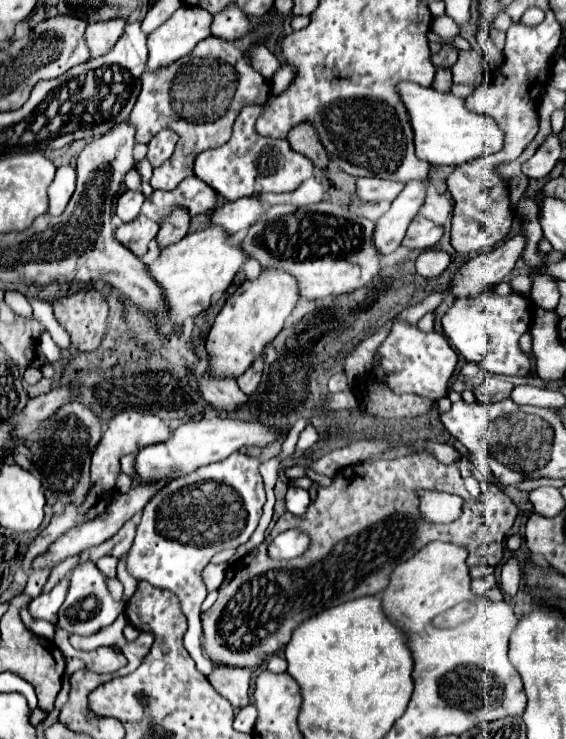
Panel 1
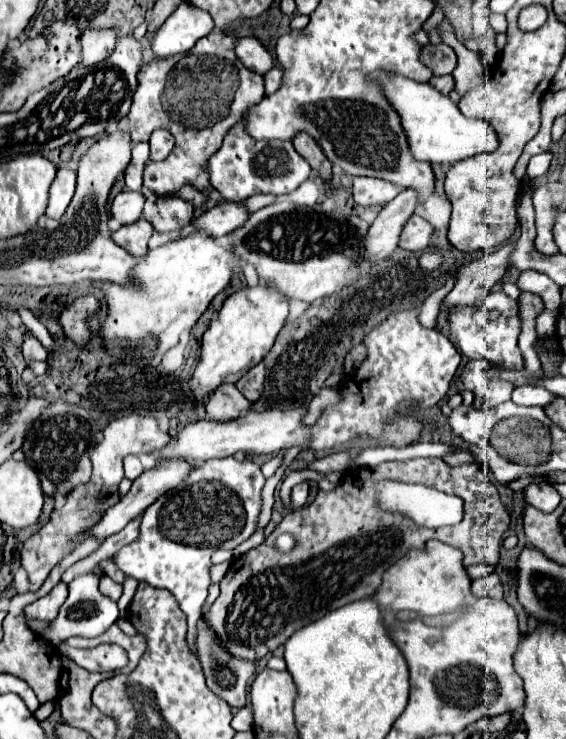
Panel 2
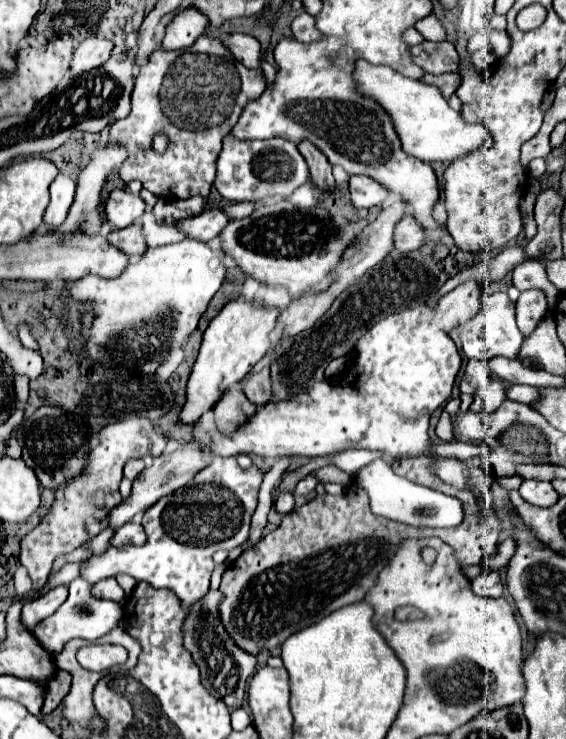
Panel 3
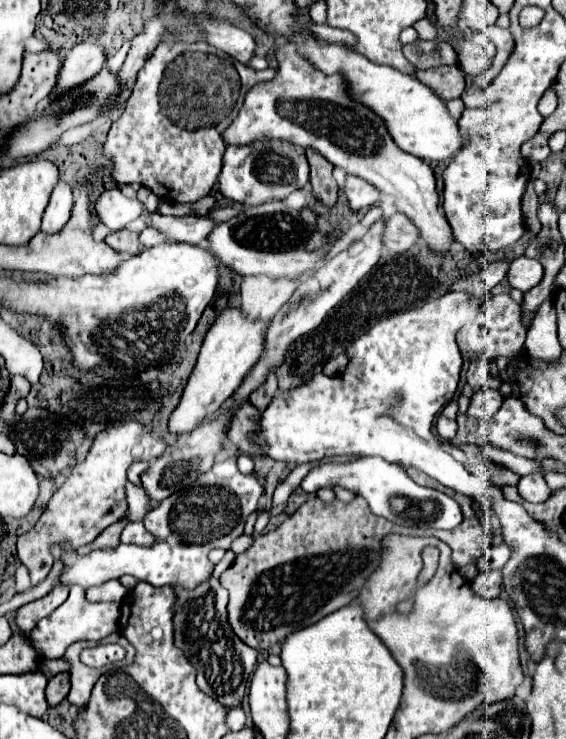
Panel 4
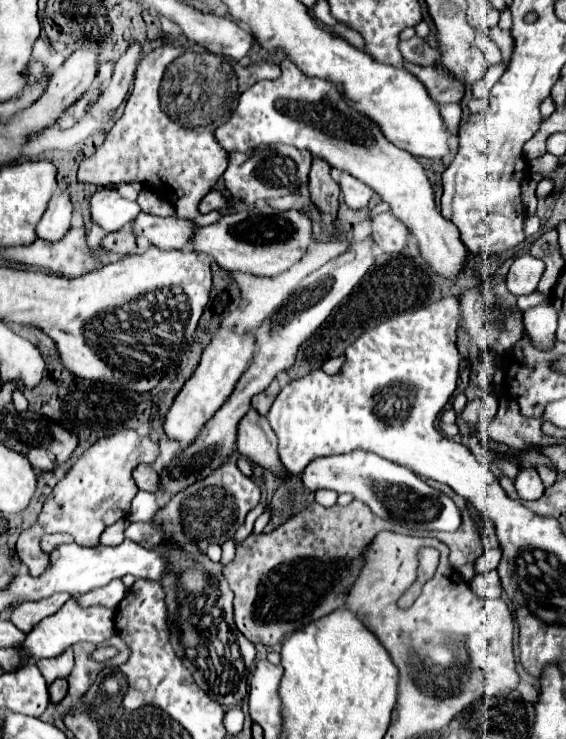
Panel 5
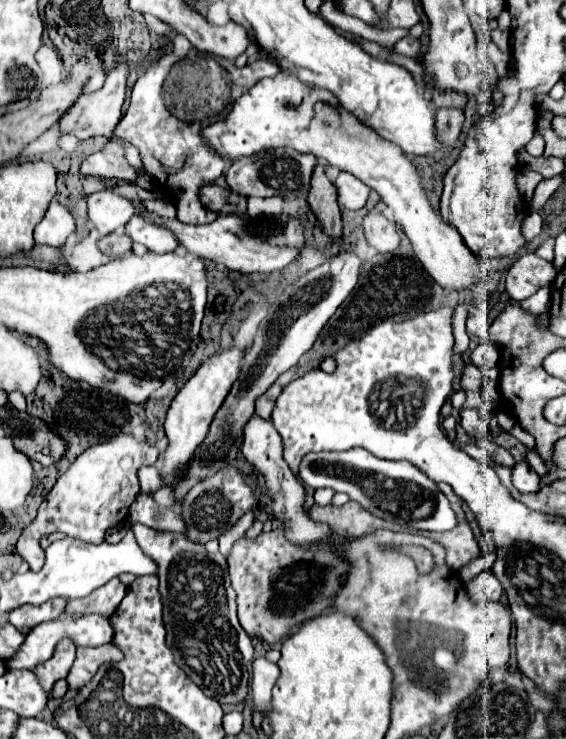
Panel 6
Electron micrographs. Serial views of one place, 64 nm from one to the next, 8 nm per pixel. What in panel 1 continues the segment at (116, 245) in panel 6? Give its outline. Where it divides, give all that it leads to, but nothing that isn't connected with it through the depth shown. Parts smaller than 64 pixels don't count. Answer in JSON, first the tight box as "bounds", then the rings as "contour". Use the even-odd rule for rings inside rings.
{"bounds":[116,214,158,258],"contour":[[[140,214],[136,220],[126,222],[116,230],[116,240],[140,258],[148,252],[148,242],[156,234],[158,234],[158,222]]]}

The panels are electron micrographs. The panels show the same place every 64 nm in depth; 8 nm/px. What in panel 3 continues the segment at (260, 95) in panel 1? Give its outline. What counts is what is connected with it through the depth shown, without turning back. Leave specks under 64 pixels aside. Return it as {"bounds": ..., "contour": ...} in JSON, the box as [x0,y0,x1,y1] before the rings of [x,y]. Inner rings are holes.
{"bounds":[108,36,266,198],"contour":[[[200,36],[196,44],[182,52],[164,52],[162,48],[158,48],[138,72],[132,90],[130,114],[110,126],[108,144],[120,144],[128,152],[128,160],[124,160],[118,170],[120,178],[126,184],[132,180],[140,180],[146,190],[160,198],[190,198],[196,194],[208,196],[216,176],[216,156],[220,154],[222,138],[238,122],[248,100],[258,98],[264,88],[266,78],[262,76],[262,72],[242,72],[242,64],[232,54],[228,54],[228,50],[220,44],[218,38]],[[158,132],[168,136],[168,148],[162,154],[152,152],[152,140]]]}

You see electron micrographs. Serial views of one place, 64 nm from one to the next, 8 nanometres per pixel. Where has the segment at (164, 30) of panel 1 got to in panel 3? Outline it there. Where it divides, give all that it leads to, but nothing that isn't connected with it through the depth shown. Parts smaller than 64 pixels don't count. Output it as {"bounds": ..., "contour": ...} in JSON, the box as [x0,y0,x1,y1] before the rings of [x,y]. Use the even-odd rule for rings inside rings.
{"bounds":[162,8,208,50],"contour":[[[188,8],[180,12],[166,28],[166,36],[162,40],[164,50],[182,50],[188,48],[208,26],[208,18],[196,8]]]}

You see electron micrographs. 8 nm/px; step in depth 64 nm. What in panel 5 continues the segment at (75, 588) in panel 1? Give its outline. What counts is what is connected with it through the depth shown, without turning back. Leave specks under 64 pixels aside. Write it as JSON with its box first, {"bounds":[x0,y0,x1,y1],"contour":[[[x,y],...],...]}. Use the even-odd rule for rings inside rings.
{"bounds":[22,596,116,664],"contour":[[[72,596],[54,616],[44,618],[36,628],[26,636],[22,650],[28,656],[28,664],[36,664],[38,660],[44,658],[54,658],[60,652],[64,652],[68,646],[76,642],[92,642],[92,644],[102,644],[110,636],[116,634],[114,628],[114,610],[108,608],[80,608],[76,606],[76,596]]]}

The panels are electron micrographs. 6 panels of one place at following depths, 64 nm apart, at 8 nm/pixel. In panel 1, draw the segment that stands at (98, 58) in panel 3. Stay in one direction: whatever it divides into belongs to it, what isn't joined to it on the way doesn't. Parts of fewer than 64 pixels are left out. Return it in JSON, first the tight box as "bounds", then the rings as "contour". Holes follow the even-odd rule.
{"bounds":[86,20,124,58],"contour":[[[108,20],[108,22],[98,22],[90,24],[86,28],[86,46],[90,50],[90,58],[104,56],[110,52],[116,44],[116,40],[122,36],[124,30],[124,20]]]}

